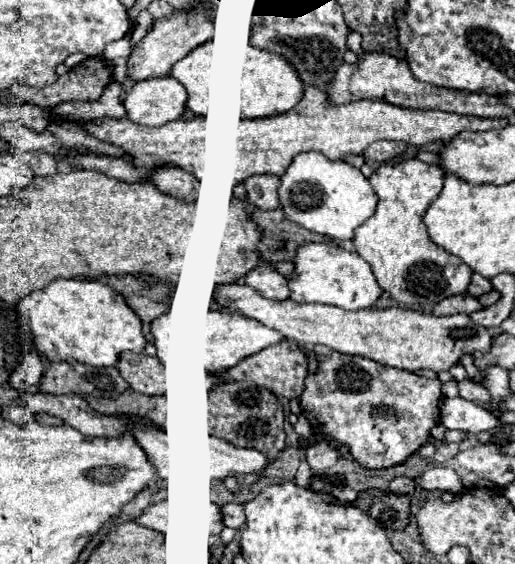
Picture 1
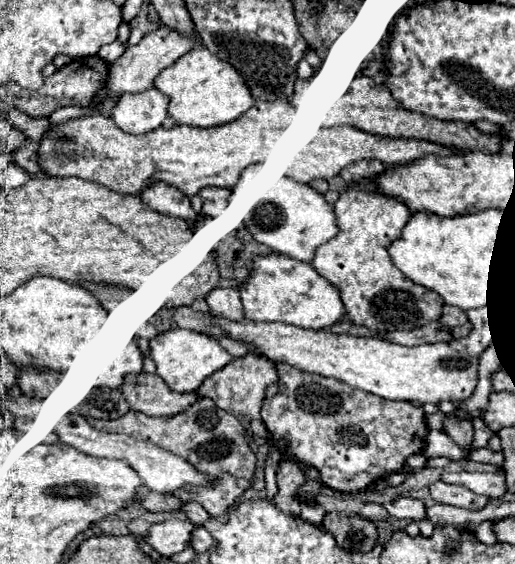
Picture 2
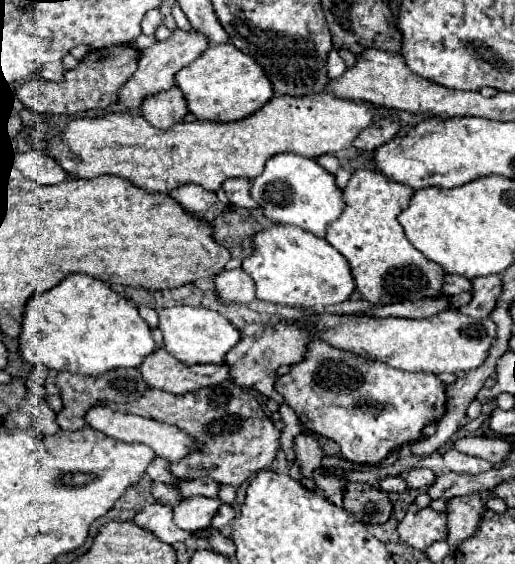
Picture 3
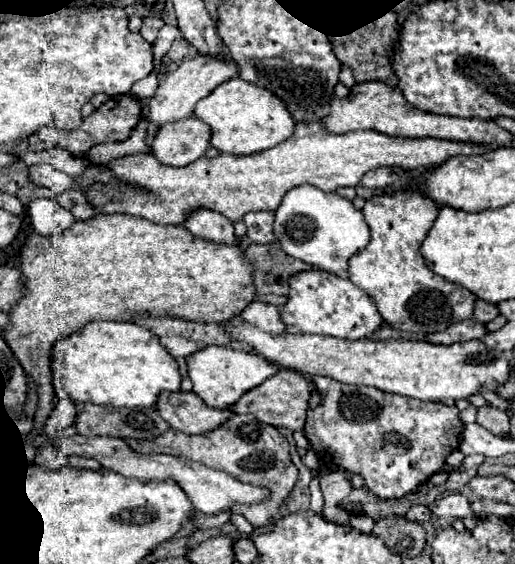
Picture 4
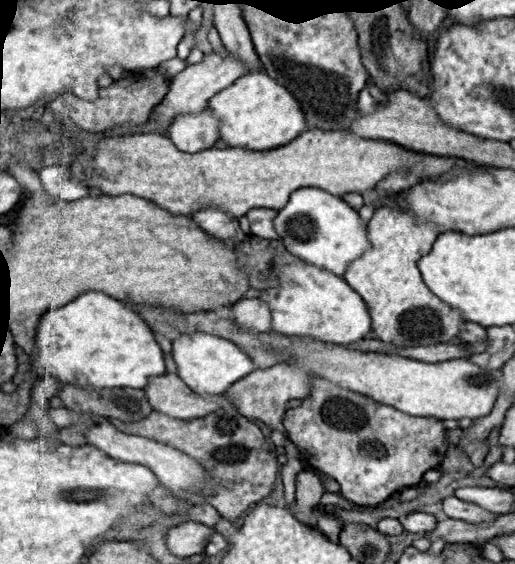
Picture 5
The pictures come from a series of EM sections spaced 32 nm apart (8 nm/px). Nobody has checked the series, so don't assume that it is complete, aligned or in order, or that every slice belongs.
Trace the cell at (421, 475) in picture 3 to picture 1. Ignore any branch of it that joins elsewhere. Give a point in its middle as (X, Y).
(441, 480)

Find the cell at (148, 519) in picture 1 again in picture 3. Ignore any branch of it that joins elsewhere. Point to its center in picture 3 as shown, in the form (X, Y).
(195, 514)

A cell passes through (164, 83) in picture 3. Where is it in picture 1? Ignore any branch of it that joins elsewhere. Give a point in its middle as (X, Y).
(173, 39)

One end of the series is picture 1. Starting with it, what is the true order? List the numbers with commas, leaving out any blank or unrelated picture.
1, 4, 2, 5, 3

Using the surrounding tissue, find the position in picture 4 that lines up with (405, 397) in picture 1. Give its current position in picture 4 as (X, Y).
(417, 425)

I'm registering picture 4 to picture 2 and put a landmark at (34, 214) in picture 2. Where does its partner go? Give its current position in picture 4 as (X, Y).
(84, 256)

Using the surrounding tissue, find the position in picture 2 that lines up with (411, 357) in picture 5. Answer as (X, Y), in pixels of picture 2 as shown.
(386, 341)

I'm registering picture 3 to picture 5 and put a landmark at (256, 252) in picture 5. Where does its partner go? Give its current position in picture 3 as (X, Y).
(237, 222)

